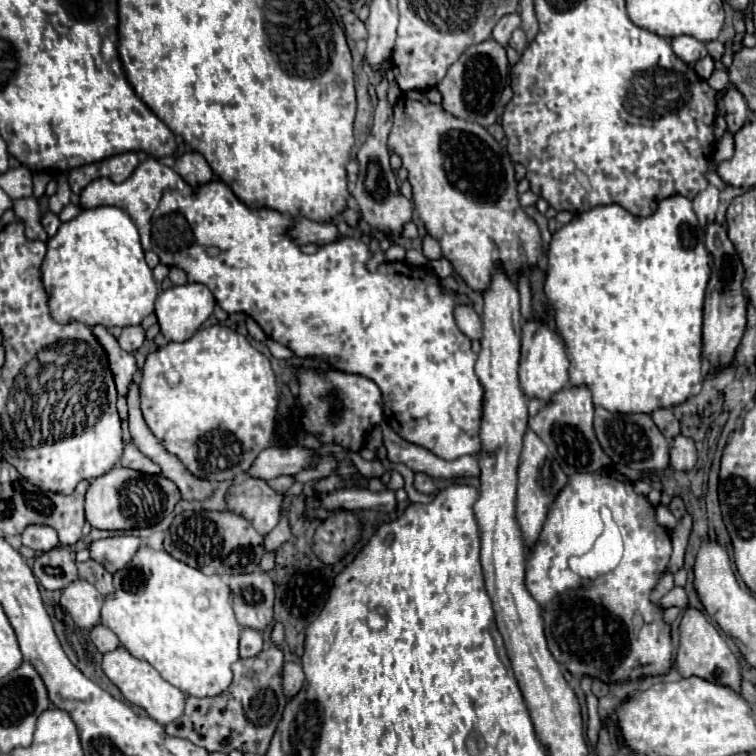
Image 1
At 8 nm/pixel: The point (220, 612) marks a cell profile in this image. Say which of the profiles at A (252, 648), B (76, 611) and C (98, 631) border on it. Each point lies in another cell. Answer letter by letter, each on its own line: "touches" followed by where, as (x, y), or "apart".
A: touches (238, 643)
B: touches (100, 609)
C: touches (111, 631)

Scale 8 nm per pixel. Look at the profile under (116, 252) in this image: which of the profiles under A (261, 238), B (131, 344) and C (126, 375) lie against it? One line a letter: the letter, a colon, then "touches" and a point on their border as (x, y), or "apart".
A: touches (129, 217)
B: touches (130, 325)
C: touches (101, 325)

